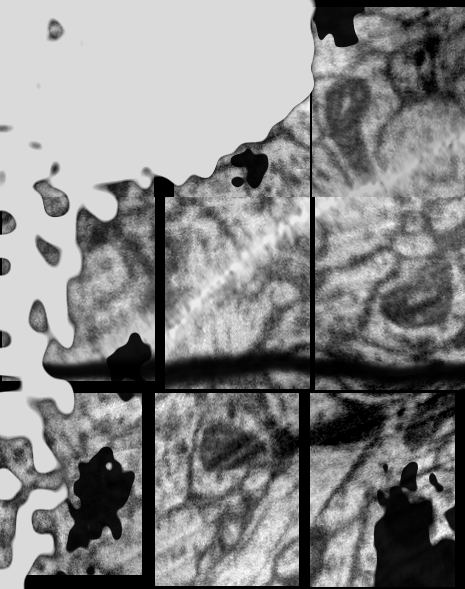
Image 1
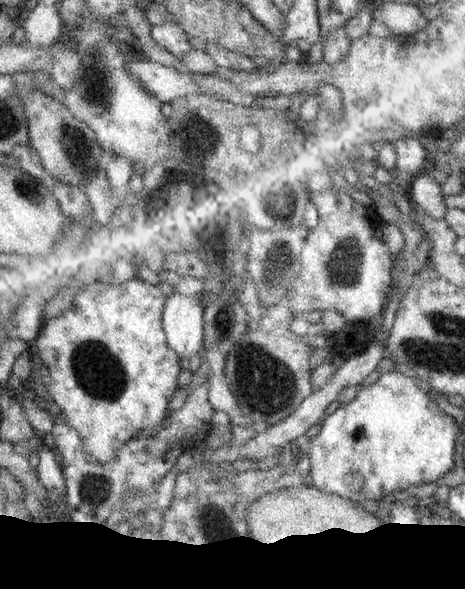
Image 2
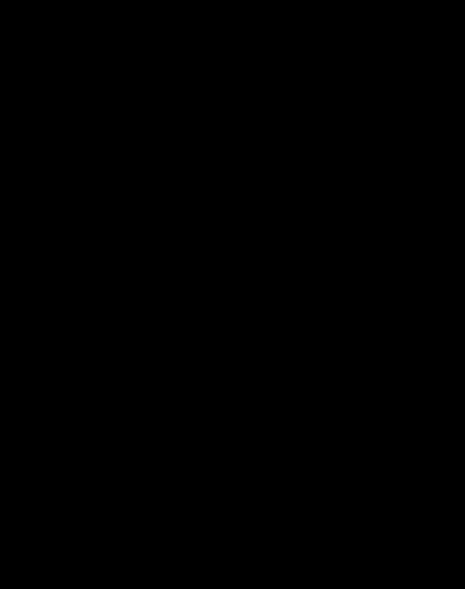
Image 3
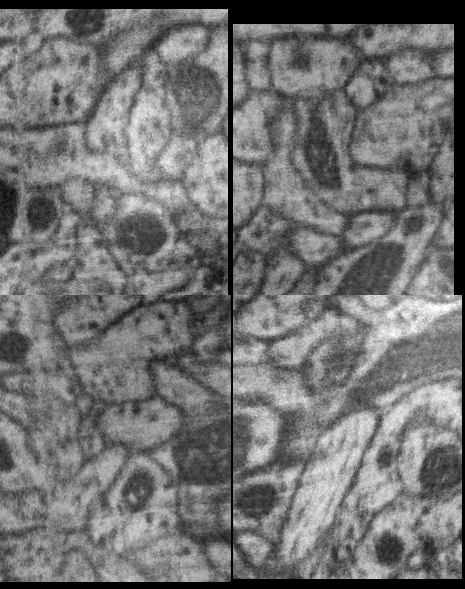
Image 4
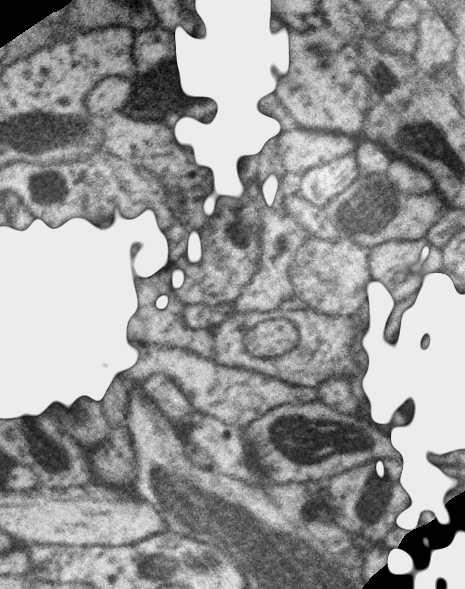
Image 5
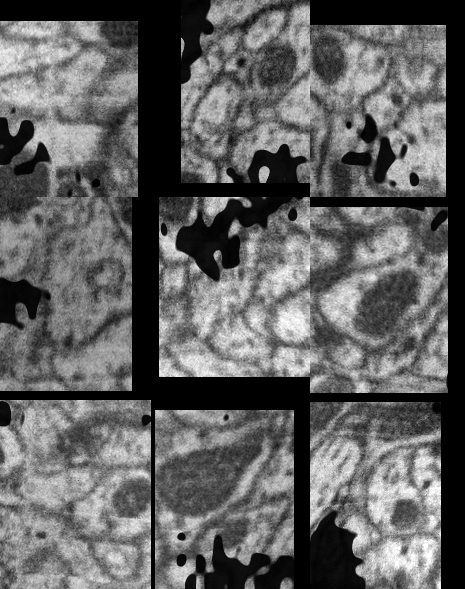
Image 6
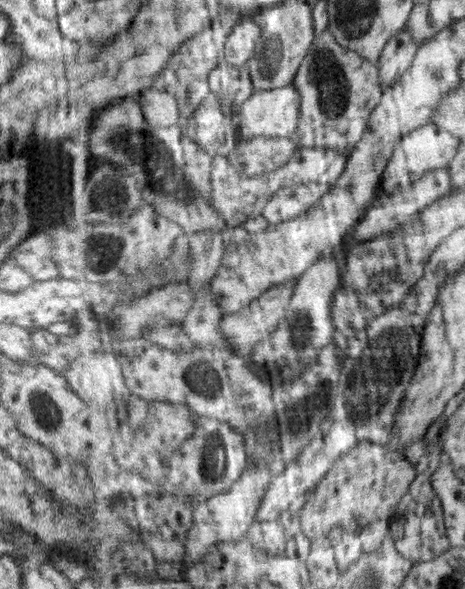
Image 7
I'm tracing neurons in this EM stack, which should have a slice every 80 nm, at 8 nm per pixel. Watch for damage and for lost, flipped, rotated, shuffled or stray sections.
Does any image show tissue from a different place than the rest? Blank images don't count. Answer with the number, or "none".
2

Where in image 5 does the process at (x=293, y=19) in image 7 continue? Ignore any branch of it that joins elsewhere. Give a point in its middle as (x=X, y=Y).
(x=371, y=212)

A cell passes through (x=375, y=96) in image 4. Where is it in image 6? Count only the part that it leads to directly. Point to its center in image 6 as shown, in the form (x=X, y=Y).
(x=384, y=110)

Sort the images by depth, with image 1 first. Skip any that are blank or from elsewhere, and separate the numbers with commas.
1, 5, 4, 6, 7

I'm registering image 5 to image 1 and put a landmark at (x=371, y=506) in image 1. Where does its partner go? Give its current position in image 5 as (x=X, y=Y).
(x=75, y=586)

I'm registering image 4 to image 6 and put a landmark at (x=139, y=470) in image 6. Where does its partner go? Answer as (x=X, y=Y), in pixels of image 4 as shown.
(x=146, y=455)

